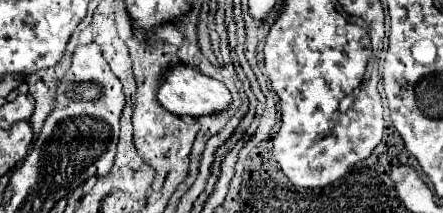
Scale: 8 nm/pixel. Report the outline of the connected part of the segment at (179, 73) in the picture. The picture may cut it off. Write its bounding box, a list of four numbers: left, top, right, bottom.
[157,64,231,118]

